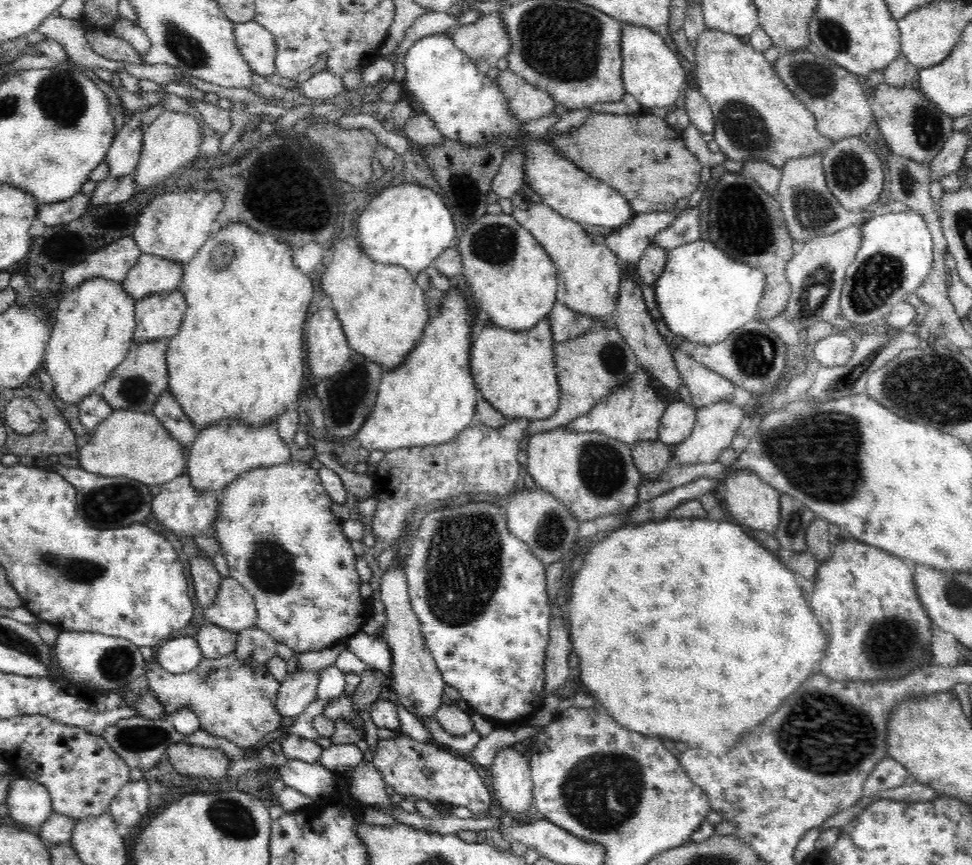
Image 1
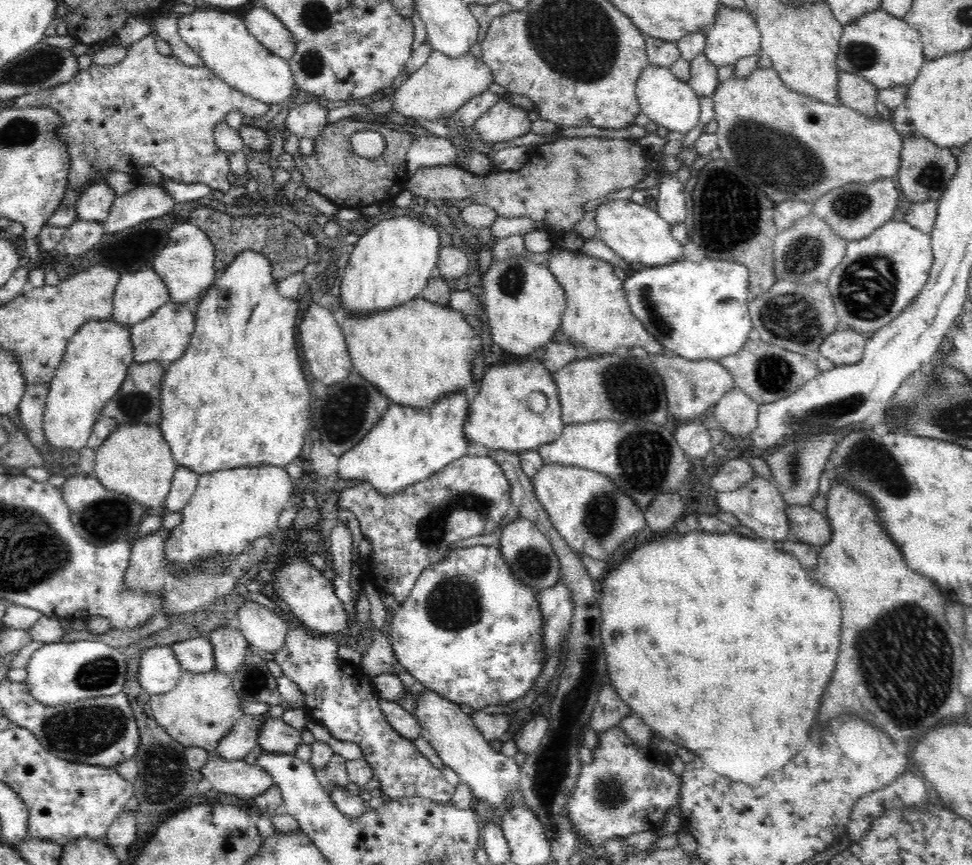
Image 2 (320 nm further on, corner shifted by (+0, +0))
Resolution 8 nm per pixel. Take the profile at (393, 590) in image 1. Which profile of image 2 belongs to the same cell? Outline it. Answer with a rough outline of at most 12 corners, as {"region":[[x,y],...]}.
{"region":[[425,688],[423,736],[476,799],[499,809],[521,788],[458,703]]}

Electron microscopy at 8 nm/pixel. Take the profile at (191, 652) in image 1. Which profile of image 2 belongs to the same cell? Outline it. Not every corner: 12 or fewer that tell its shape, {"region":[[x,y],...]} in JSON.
{"region":[[172,646],[144,650],[138,680],[156,696],[183,672]]}

